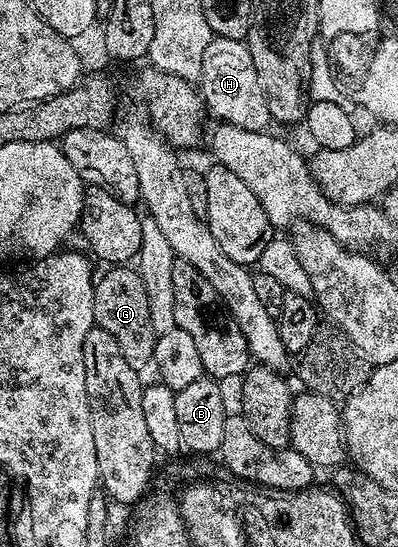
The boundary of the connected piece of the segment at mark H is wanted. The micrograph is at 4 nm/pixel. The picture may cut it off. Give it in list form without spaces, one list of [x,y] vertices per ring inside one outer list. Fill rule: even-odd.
[[[211,36],[208,47],[204,47],[200,92],[207,110],[213,116],[215,113],[219,122],[253,133],[261,133],[271,128],[272,118],[266,92],[256,75],[256,63],[252,63],[250,46],[246,41]]]

